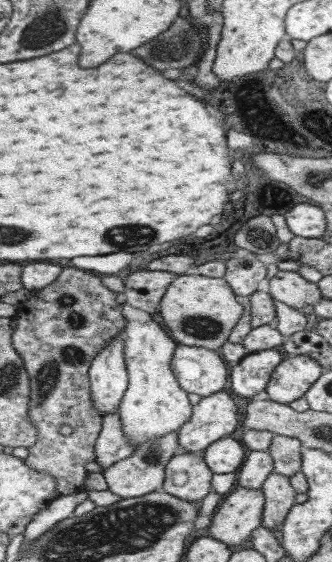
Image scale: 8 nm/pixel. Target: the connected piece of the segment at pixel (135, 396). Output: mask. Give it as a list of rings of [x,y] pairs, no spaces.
[[[125,320],[123,332],[123,356],[127,372],[127,386],[119,400],[118,416],[122,432],[136,450],[140,444],[155,440],[158,436],[176,434],[177,430],[190,418],[191,404],[188,393],[176,383],[170,371],[170,360],[177,343],[161,329],[154,320],[147,323]]]

